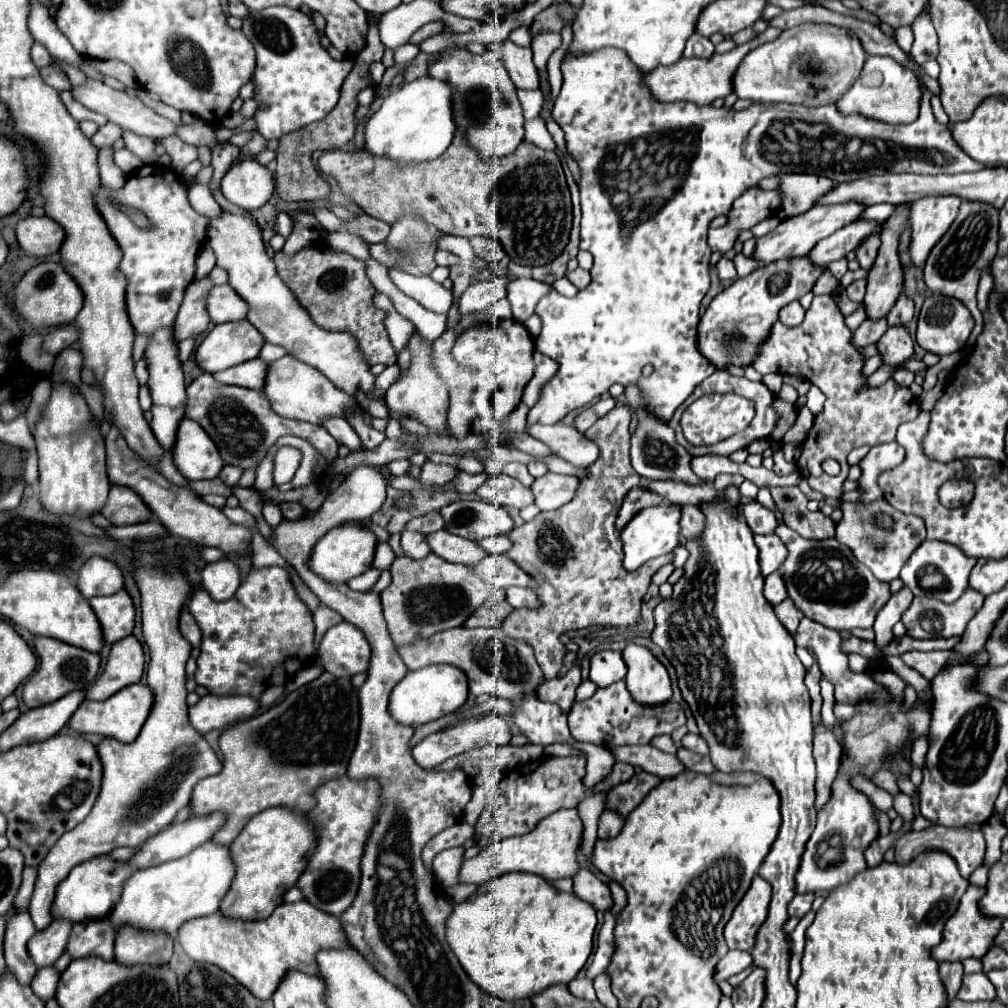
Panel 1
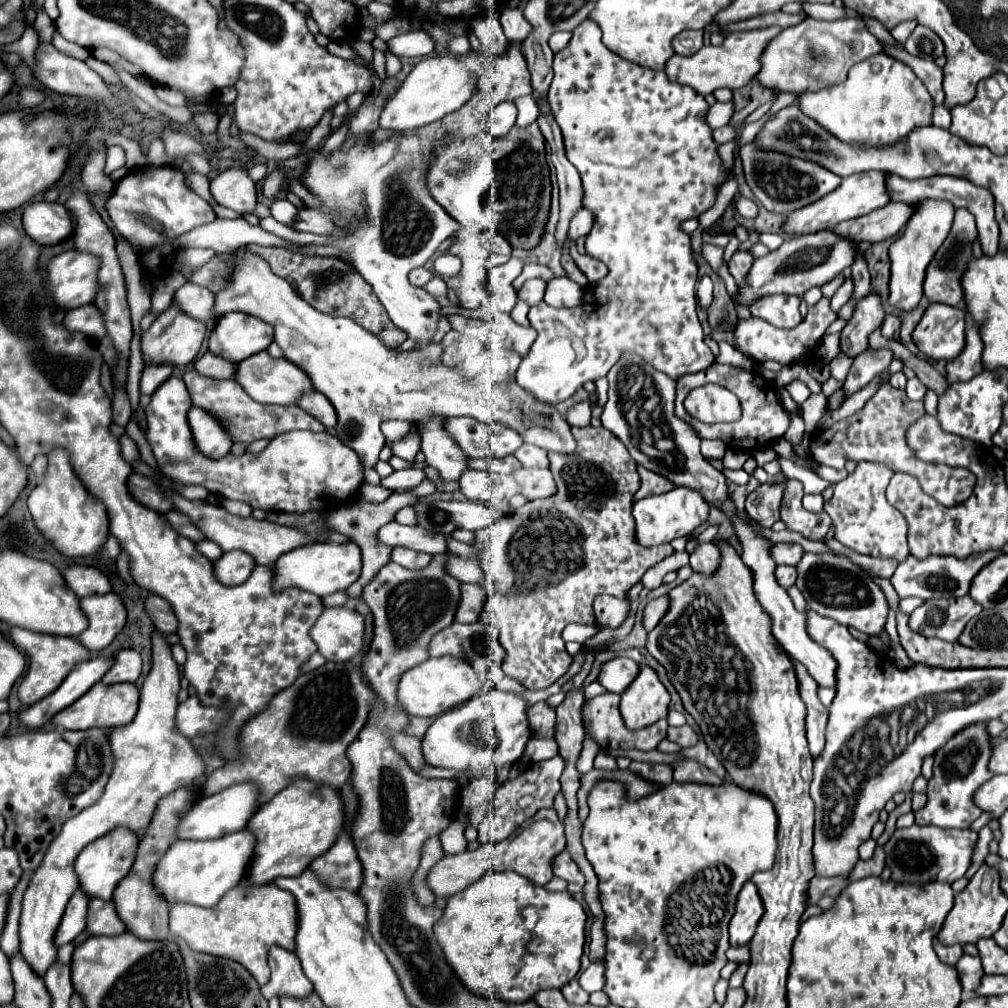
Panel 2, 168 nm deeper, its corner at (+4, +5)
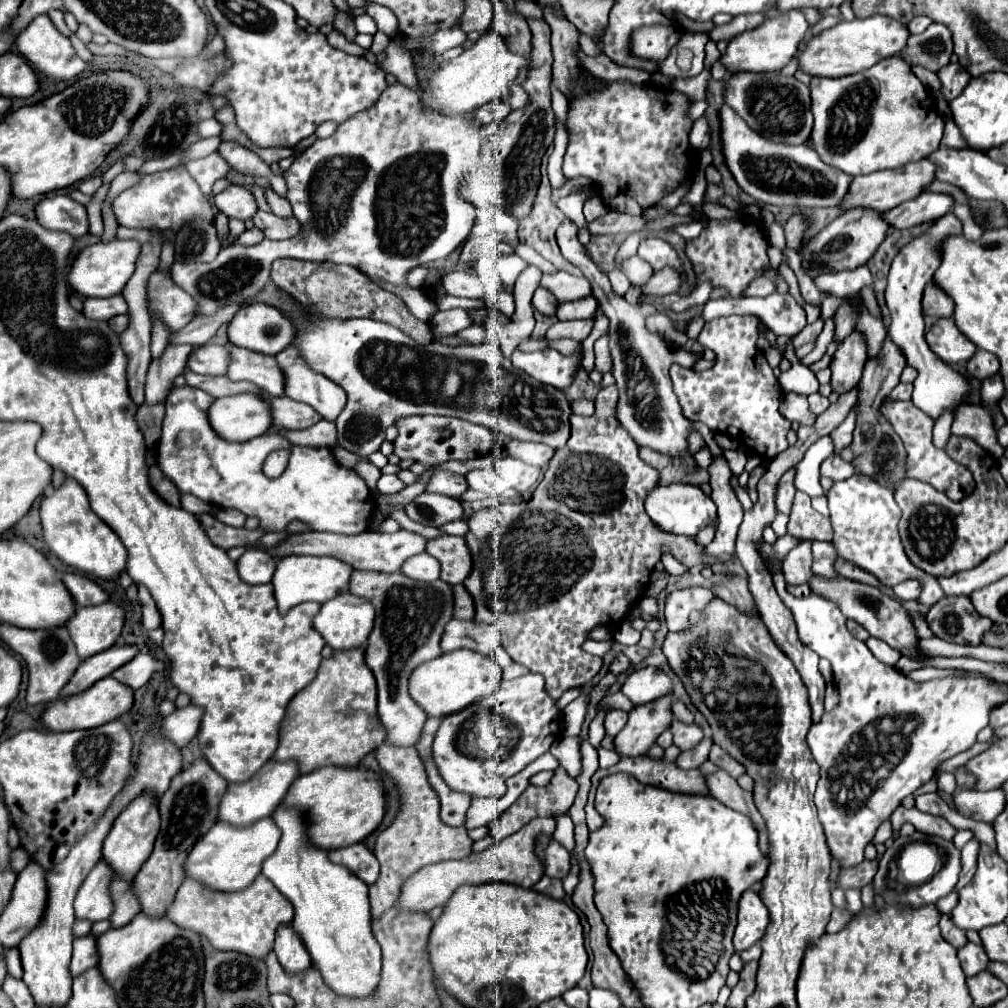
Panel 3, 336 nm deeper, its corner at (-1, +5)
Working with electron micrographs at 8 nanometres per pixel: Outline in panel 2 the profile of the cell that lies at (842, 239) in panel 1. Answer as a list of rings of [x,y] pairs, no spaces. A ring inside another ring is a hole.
[[[889,202],[885,208],[877,208],[861,218],[841,222],[835,232],[853,242],[881,242],[895,236],[913,216],[913,204]]]

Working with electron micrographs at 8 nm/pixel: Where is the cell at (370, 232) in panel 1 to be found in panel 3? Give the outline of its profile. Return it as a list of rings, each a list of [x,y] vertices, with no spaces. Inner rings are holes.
[[[262,210],[256,212],[254,224],[260,230],[264,230],[264,236],[270,240],[286,240],[286,238],[292,238],[300,232],[300,222],[294,216],[280,218],[272,212],[262,212]]]

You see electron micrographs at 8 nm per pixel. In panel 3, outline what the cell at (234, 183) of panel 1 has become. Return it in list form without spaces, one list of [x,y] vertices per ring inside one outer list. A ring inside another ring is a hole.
[[[230,184],[222,194],[216,194],[214,204],[228,218],[240,218],[240,220],[254,218],[258,210],[254,194],[248,188],[238,186],[238,184]]]

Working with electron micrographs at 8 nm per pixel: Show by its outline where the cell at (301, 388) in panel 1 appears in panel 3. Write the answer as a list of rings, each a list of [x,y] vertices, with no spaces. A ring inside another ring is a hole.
[[[232,346],[232,358],[226,376],[230,380],[248,380],[270,396],[284,394],[284,372],[274,356]]]

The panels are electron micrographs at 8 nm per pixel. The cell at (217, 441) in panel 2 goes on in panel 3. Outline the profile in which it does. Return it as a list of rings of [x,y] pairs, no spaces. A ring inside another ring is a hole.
[[[252,394],[214,400],[208,410],[208,420],[212,430],[226,442],[246,442],[272,426],[266,402]]]

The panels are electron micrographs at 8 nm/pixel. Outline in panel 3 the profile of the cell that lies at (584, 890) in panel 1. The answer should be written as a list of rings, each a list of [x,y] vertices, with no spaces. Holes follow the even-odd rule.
[[[552,840],[548,844],[548,848],[544,850],[544,866],[546,866],[546,874],[548,876],[566,878],[570,874],[570,868],[572,868],[570,852],[562,844]]]

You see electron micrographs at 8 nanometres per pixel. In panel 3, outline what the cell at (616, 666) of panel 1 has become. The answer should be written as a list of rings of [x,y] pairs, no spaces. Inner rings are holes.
[[[644,666],[630,672],[622,686],[622,694],[626,694],[634,704],[652,702],[668,692],[672,692],[670,678],[654,666]]]

